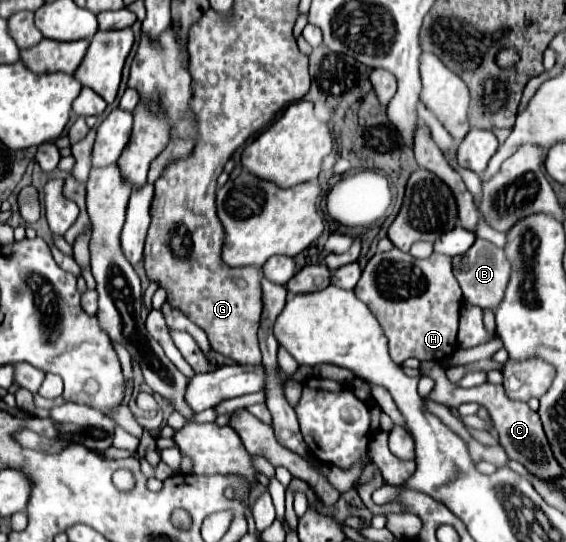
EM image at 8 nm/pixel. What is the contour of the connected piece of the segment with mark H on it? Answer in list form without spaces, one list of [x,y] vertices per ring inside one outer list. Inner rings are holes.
[[[399,248],[377,252],[367,262],[355,294],[383,326],[383,332],[389,338],[389,354],[397,364],[403,364],[407,358],[441,362],[457,350],[463,296],[451,272],[449,256],[433,252],[429,258],[417,260]]]

